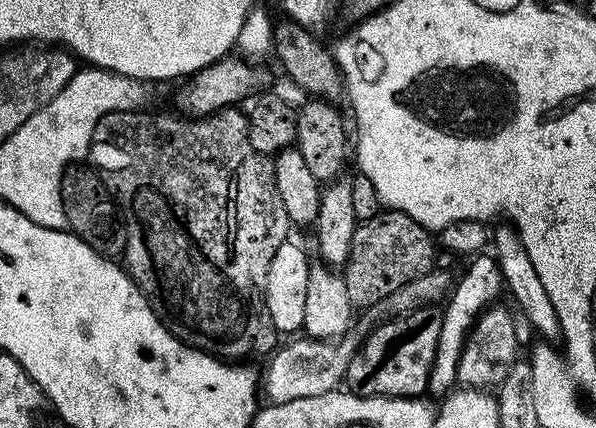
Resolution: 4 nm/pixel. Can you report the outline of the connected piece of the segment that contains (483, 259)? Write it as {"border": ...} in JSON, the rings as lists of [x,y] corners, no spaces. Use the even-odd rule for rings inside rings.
{"border":[[[479,254],[469,261],[466,273],[457,277],[448,299],[441,309],[442,325],[440,326],[440,338],[436,338],[436,358],[432,362],[430,377],[426,383],[426,392],[429,395],[442,398],[448,390],[455,387],[458,378],[458,363],[462,348],[466,344],[466,336],[470,333],[471,326],[478,321],[478,315],[495,303],[498,295],[503,295],[504,285],[502,275],[498,269],[498,262],[490,254]]]}

